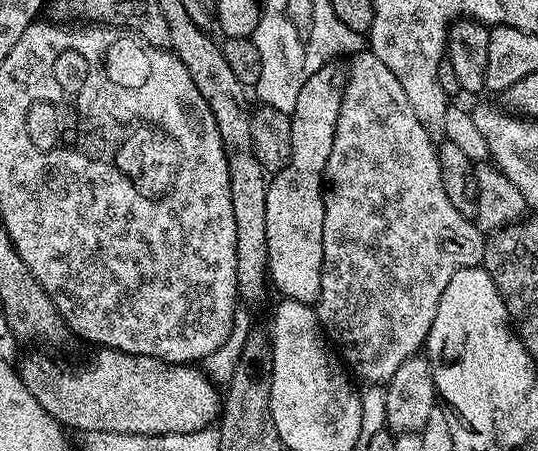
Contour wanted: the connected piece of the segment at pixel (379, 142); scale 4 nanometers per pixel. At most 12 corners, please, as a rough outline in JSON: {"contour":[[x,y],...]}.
{"contour":[[372,53],[324,179],[318,323],[355,379],[423,349],[486,238]]}

